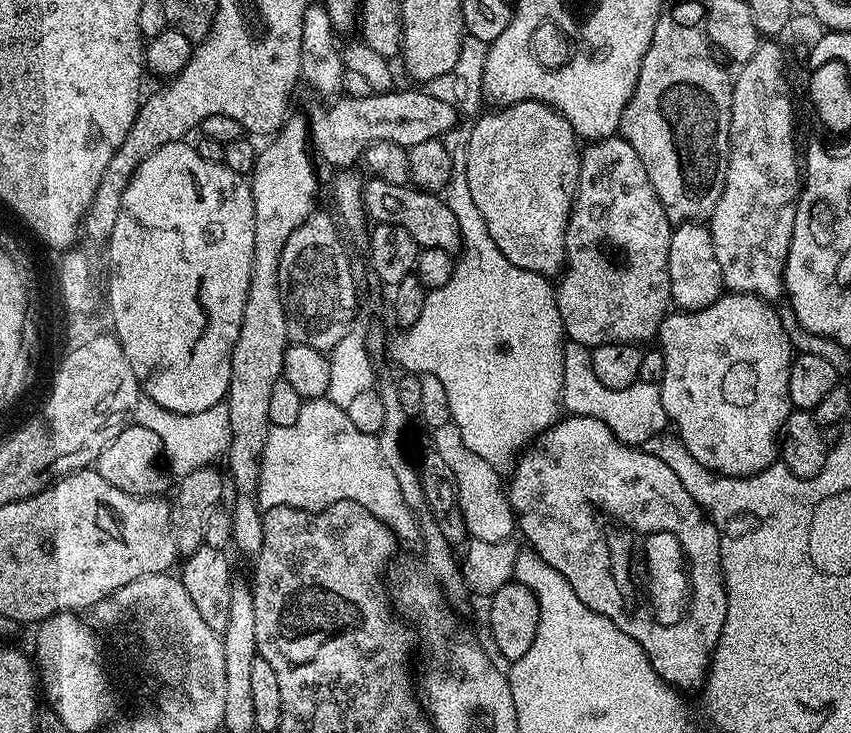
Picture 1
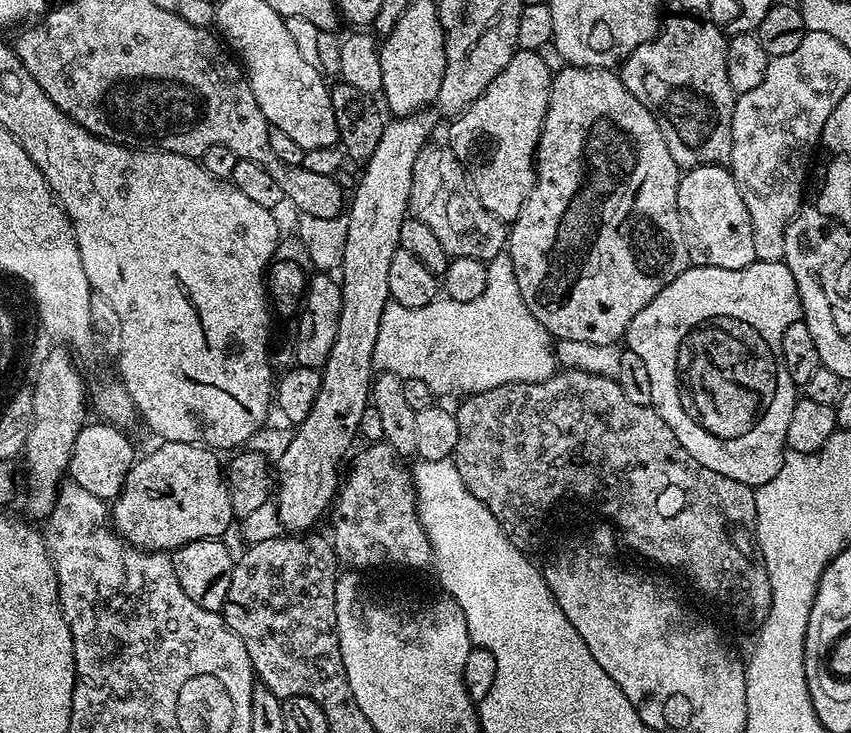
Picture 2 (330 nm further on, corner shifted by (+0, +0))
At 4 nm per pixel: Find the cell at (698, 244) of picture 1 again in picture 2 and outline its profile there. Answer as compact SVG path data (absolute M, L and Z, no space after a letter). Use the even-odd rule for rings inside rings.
M707 164L689 168L681 175L678 186L678 218L682 218L682 230L686 234L688 259L695 267L742 270L756 263L754 226L750 226L750 210L746 210L746 202L742 202L738 182L734 182L731 171L725 165Z

